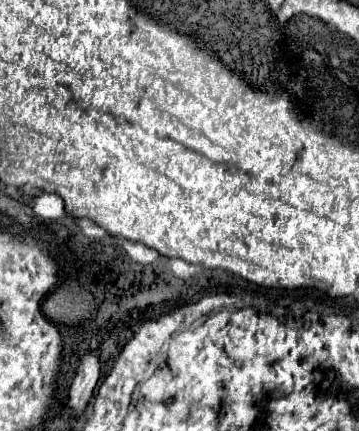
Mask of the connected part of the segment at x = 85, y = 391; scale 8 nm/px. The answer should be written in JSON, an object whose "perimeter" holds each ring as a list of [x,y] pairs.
{"perimeter":[[[90,351],[82,357],[80,369],[72,381],[70,387],[70,395],[68,395],[68,405],[74,411],[74,415],[82,413],[92,397],[92,391],[98,383],[100,377],[100,359],[98,359],[98,351]]]}

